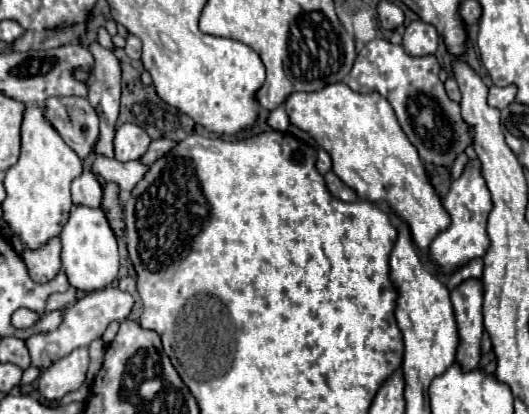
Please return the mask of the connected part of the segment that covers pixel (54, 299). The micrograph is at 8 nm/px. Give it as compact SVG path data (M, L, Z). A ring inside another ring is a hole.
M70 287L65 294L51 294L47 298L47 310L61 310L65 306L69 306L73 300L76 300L76 290L73 290L73 287Z

